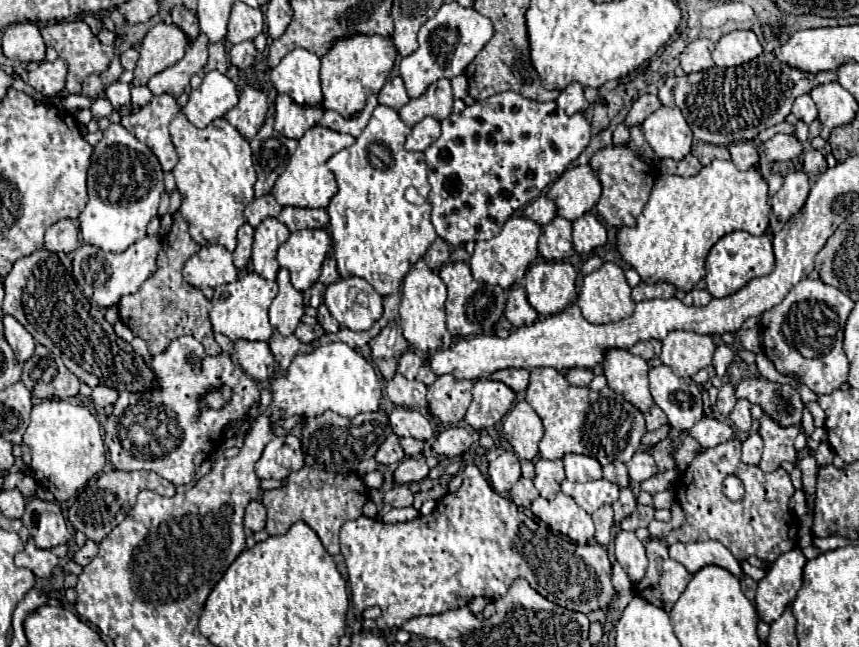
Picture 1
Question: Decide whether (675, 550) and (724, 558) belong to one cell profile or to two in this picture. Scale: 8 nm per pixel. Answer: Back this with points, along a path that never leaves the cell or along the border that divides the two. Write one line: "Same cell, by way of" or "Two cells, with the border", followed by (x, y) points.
Same cell, by way of (693, 559), (713, 548)

